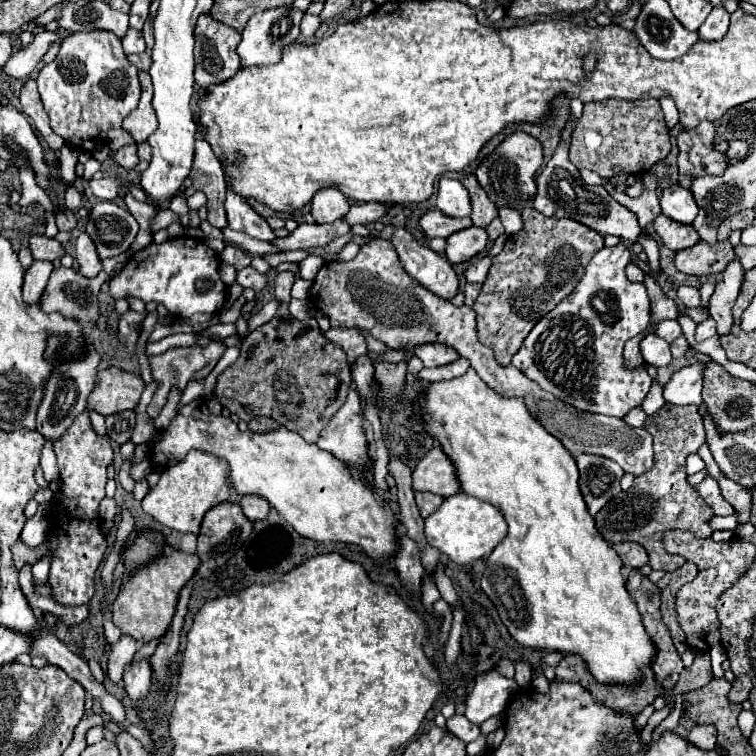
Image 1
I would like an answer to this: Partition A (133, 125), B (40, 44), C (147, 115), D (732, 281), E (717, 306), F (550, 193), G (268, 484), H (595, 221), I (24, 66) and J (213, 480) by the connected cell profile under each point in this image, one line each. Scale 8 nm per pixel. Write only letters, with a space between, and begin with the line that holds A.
A C
B I
D E
F H
G
J

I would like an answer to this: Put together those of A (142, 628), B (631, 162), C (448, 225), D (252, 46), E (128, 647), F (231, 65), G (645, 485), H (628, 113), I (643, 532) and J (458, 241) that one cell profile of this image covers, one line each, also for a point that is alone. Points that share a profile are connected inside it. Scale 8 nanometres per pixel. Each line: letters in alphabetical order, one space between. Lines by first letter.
A
B H
C
D
E
F
G I
J

